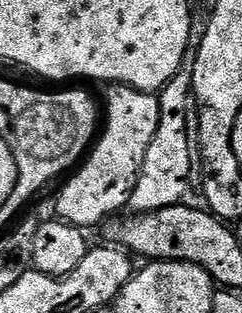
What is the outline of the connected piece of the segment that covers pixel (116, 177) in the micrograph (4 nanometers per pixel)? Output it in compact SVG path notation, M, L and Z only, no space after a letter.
M111 85L108 90L107 113L105 109L101 132L81 167L76 168L62 182L63 190L55 201L54 216L58 220L68 221L70 225L102 226L109 218L118 214L115 212L122 205L124 207L130 202L146 152L157 132L159 99L155 93L146 93L144 89L134 89L128 85Z

